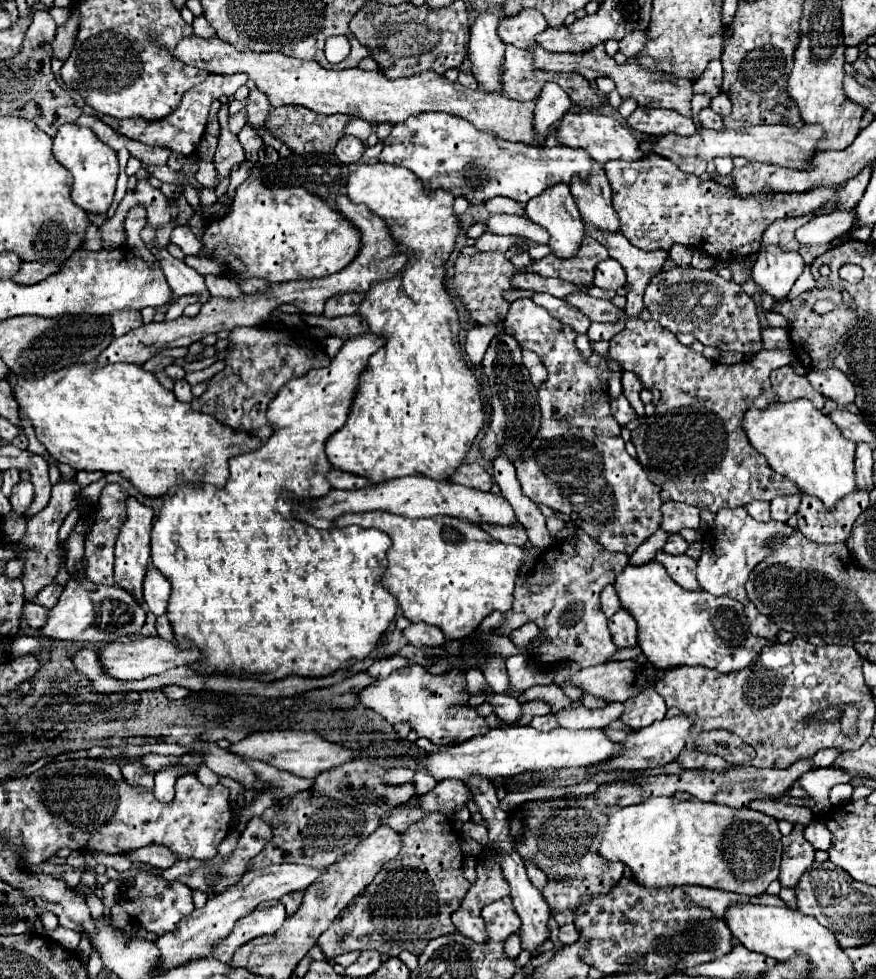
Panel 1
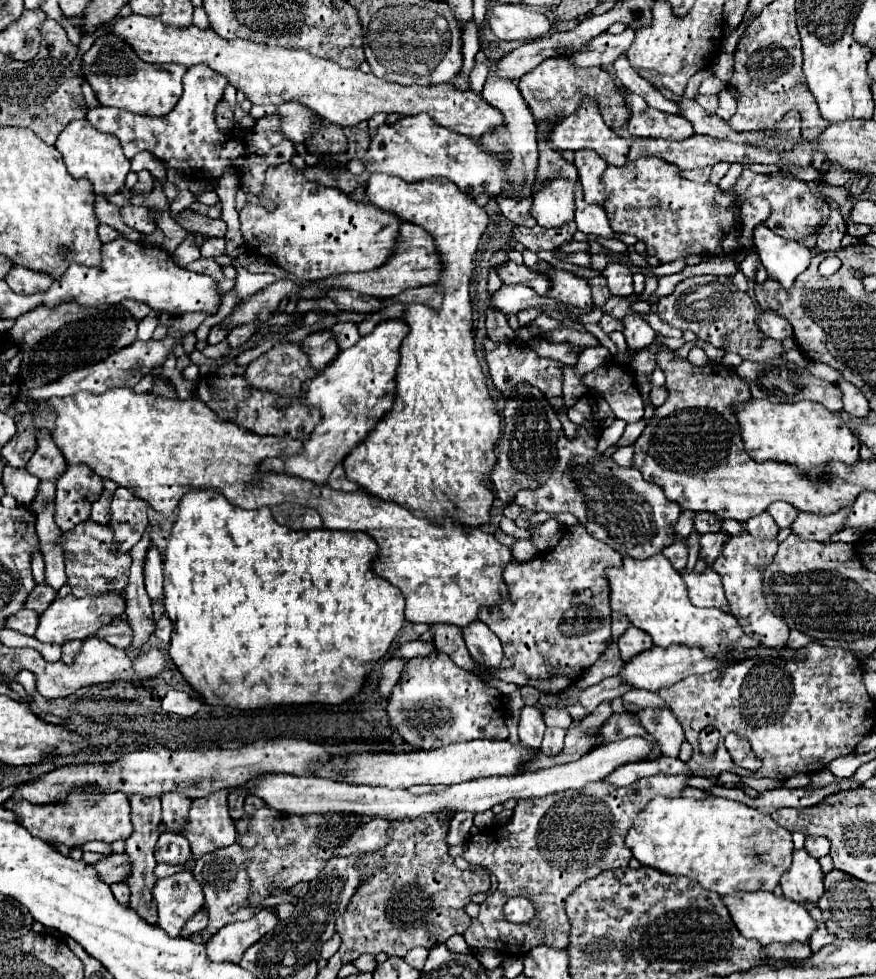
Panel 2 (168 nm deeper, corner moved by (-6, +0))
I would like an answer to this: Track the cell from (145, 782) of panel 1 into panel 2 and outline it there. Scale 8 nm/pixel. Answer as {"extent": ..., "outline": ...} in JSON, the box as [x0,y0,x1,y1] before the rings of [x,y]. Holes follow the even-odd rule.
{"extent":[126,794,160,924],"outline":[[[132,794],[130,796],[130,804],[132,804],[132,824],[134,824],[134,834],[126,840],[126,856],[130,858],[130,866],[132,866],[132,874],[126,880],[128,888],[130,888],[130,908],[142,916],[146,922],[156,924],[158,916],[156,916],[156,904],[152,898],[152,886],[156,882],[154,876],[154,846],[158,842],[158,832],[154,832],[154,828],[160,822],[160,798],[146,798],[146,796],[138,796]]]}

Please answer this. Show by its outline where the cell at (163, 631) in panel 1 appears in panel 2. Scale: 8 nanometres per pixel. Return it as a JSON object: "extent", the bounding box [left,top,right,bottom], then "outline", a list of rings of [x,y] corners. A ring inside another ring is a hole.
{"extent":[156,614,172,644],"outline":[[[164,614],[158,622],[156,622],[156,638],[160,640],[160,642],[164,642],[164,644],[170,643],[170,636],[172,636],[172,622],[170,622],[170,618]]]}

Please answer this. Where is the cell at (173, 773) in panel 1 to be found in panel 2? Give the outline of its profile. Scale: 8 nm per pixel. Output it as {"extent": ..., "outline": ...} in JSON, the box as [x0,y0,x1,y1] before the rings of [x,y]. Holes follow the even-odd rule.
{"extent":[160,792,190,832],"outline":[[[166,792],[160,798],[162,798],[162,822],[168,826],[168,832],[178,832],[178,828],[186,820],[190,798],[178,792]]]}

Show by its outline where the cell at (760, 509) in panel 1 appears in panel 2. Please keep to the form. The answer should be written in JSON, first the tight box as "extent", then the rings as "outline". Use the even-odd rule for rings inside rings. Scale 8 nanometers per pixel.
{"extent":[746,512,778,538],"outline":[[[762,512],[746,522],[746,530],[756,538],[774,538],[778,534],[778,524],[768,512]]]}

